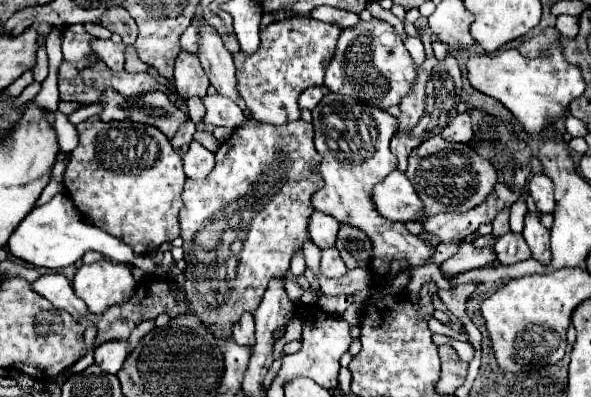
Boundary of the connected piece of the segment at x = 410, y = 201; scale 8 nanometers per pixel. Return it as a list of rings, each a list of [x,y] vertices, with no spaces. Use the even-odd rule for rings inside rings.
[[[400,170],[390,172],[384,182],[376,184],[372,198],[374,198],[376,210],[392,222],[426,220],[422,200],[418,198],[406,174]]]

